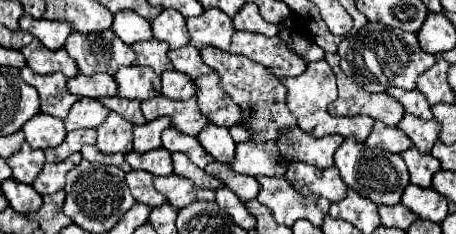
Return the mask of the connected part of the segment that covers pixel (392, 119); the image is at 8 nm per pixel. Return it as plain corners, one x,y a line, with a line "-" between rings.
325,54
325,62
331,66
333,74
337,76
337,86
339,86
339,98
329,104
329,114
333,116
359,116
365,114
373,120
381,120
387,126
397,126
401,118
405,116
405,110
397,100
393,100
387,94
369,94
353,80
349,80
341,68
337,54

